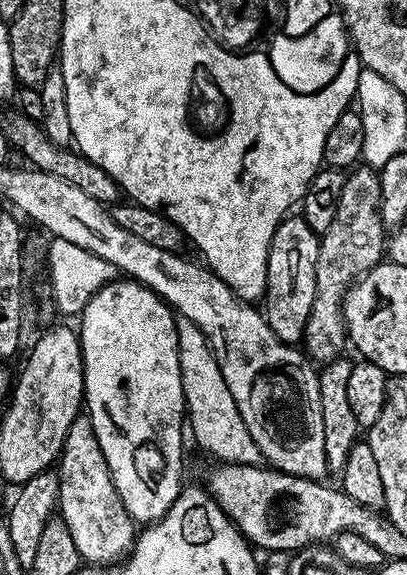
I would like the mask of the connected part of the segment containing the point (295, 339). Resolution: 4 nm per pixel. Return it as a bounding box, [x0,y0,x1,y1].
[264,213,320,345]

